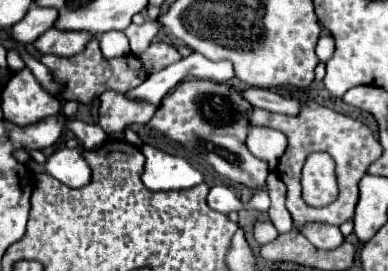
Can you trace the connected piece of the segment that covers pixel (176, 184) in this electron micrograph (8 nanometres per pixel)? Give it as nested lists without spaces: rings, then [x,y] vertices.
[[[146,144],[142,148],[146,166],[142,182],[148,190],[182,190],[204,182],[204,174],[184,156],[174,156]]]

